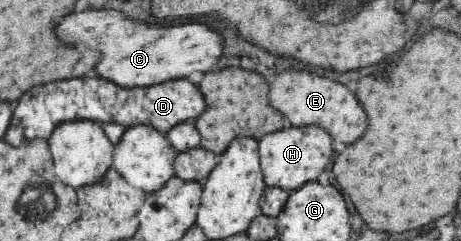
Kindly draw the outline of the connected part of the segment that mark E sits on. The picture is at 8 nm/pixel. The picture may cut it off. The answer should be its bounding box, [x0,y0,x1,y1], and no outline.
[269,71,367,143]

